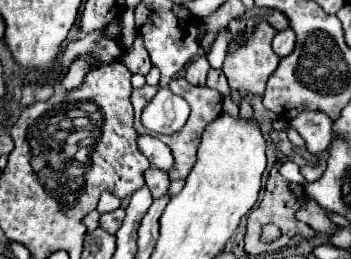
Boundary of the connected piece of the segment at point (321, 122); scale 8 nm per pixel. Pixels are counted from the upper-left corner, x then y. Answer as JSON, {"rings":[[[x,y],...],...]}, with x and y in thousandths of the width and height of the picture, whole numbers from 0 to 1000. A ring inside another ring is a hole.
{"rings":[[[906,429],[849,436],[838,459],[826,459],[826,490],[855,514],[889,598],[923,591],[946,544],[946,467],[934,444],[912,444]]]}

